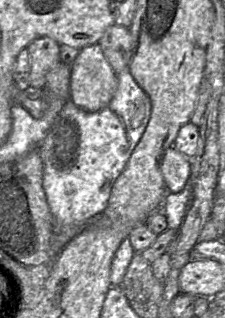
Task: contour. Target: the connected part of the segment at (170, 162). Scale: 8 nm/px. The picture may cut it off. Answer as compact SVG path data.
M172 146L165 151L160 169L167 191L179 193L190 178L191 160Z

